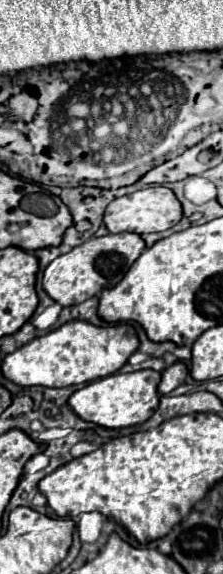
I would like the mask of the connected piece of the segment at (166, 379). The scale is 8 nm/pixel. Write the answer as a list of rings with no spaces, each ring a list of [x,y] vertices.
[[[177,361],[177,363],[169,365],[169,367],[167,367],[167,369],[161,373],[159,393],[161,393],[161,395],[171,393],[175,387],[179,387],[179,385],[185,381],[187,373],[189,373],[189,369],[187,369],[187,365],[185,365],[183,361]]]

